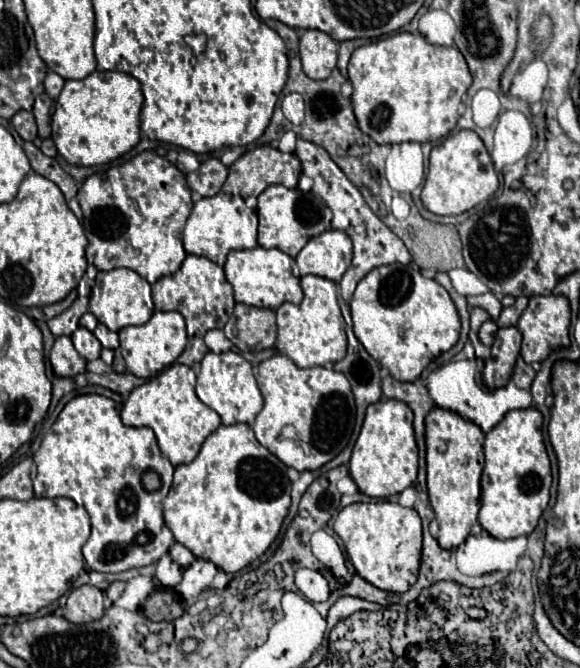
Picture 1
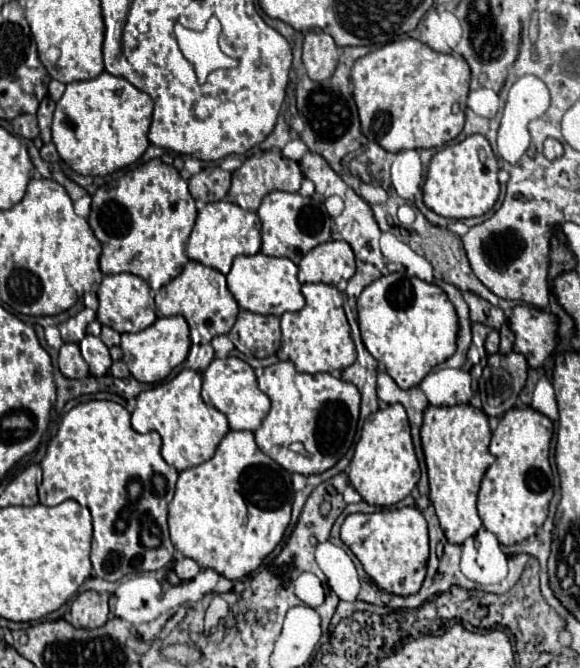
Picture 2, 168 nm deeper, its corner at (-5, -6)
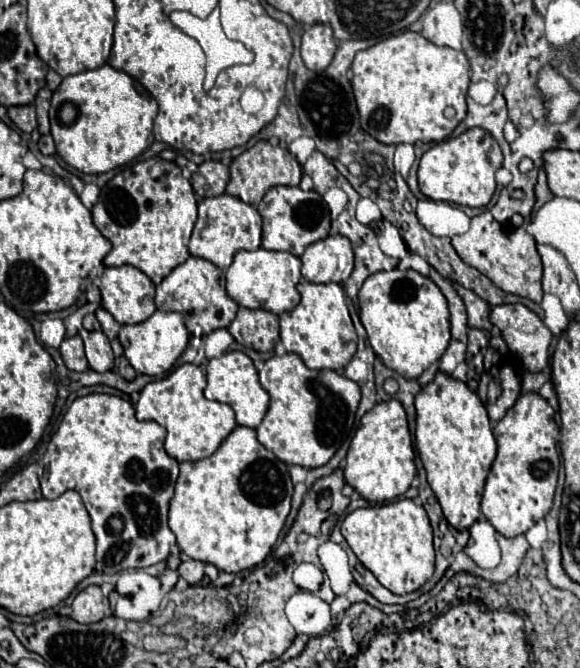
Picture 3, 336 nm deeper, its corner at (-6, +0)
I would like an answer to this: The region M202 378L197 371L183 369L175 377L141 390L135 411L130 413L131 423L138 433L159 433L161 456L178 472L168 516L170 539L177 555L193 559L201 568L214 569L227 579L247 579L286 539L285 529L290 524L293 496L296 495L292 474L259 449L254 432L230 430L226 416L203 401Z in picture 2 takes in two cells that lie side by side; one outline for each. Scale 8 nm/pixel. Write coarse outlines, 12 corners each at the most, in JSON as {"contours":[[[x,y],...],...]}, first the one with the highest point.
{"contours":[[[183,369],[141,390],[135,431],[159,433],[177,472],[212,459],[230,430]],[[229,430],[178,472],[179,557],[247,579],[286,539],[292,474]]]}

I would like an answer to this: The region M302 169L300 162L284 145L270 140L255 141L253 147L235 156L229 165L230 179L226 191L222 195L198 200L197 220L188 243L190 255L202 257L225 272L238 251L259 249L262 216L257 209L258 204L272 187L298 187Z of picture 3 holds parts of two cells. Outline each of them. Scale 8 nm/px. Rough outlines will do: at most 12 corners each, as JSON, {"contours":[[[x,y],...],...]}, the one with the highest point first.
{"contours":[[[270,140],[235,156],[226,194],[258,208],[272,187],[297,186],[300,162]],[[226,192],[198,200],[190,255],[225,272],[259,249],[257,207]]]}

